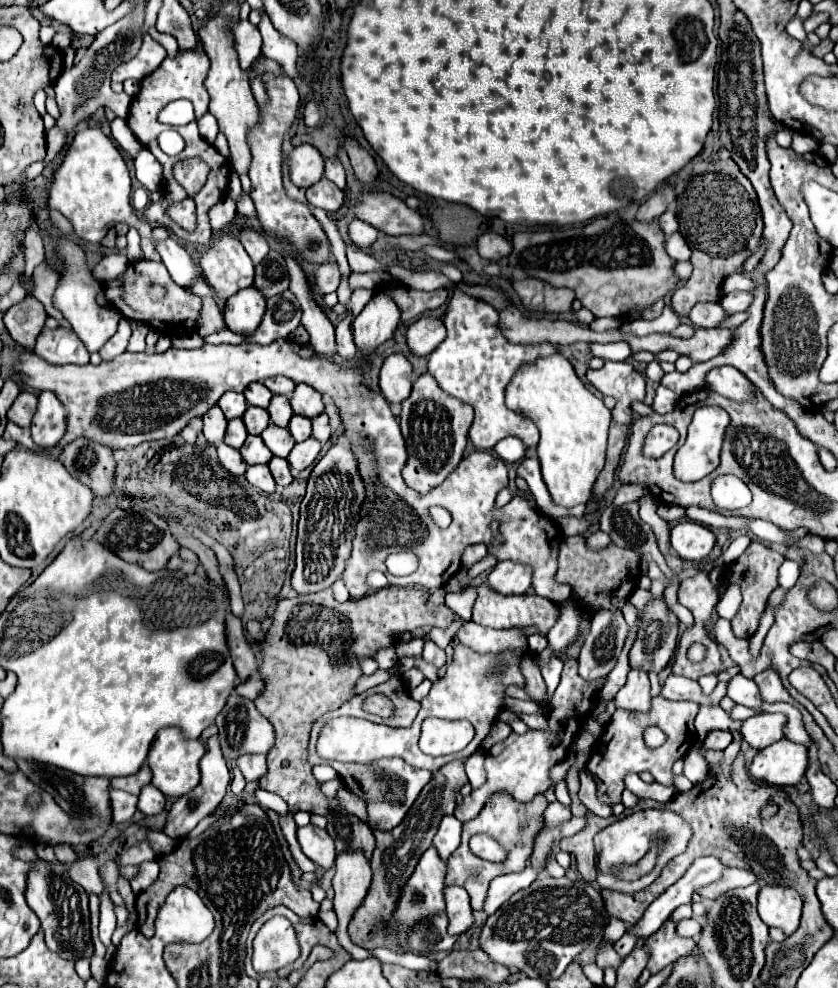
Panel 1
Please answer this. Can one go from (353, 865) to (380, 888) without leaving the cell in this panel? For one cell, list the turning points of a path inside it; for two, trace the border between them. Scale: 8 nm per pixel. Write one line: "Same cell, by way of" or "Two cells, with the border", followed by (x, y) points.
Two cells, with the border (369, 859), (372, 881), (362, 905), (355, 911), (352, 920), (350, 920), (348, 932), (354, 944), (370, 951)

